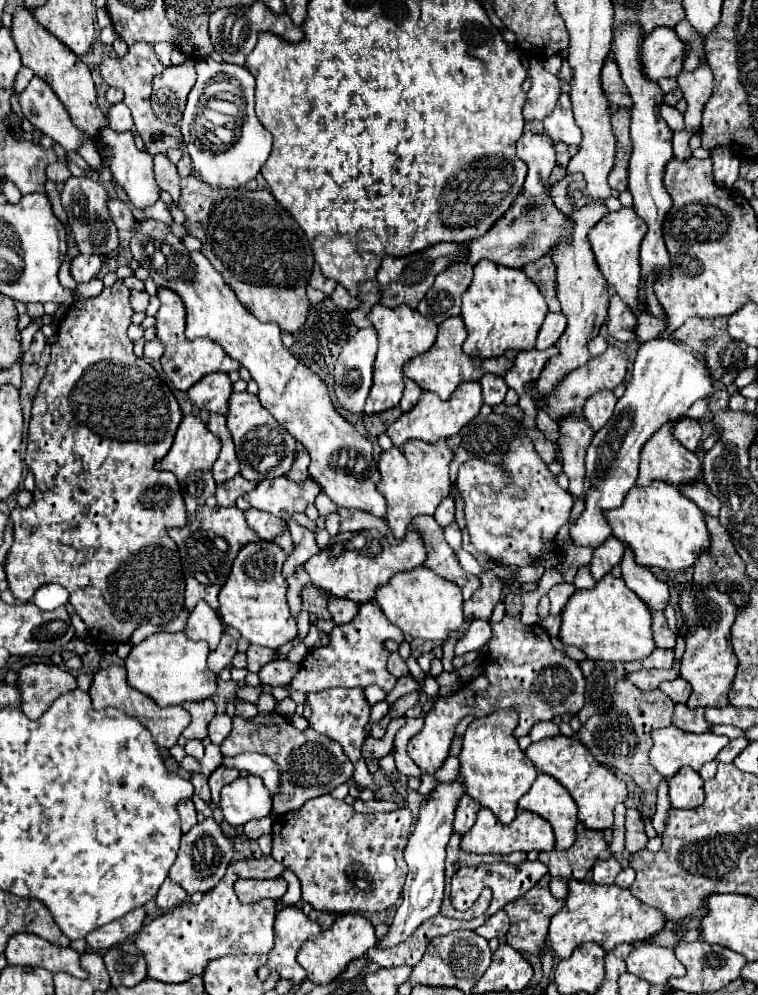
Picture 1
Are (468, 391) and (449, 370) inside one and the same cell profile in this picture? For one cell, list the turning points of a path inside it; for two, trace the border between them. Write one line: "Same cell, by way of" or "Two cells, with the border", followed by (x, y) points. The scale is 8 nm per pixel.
Two cells, with the border (422, 391), (434, 392), (439, 395), (441, 400), (448, 400), (463, 382), (480, 381)

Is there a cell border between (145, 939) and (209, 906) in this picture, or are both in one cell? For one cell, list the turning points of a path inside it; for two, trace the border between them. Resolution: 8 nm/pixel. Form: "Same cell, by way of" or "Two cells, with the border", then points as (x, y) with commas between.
Same cell, by way of (157, 936), (174, 922)

